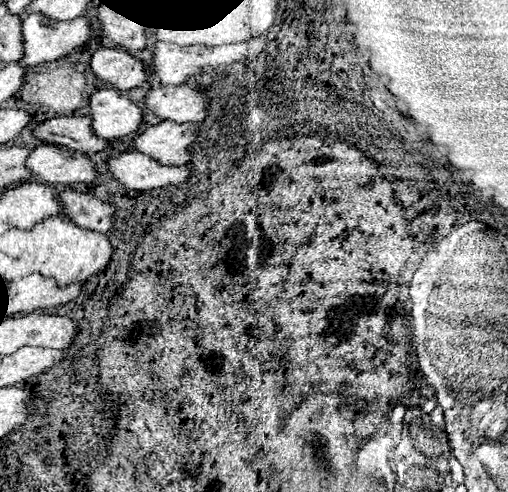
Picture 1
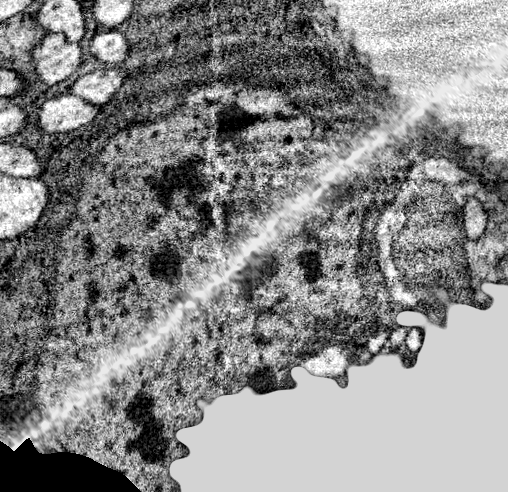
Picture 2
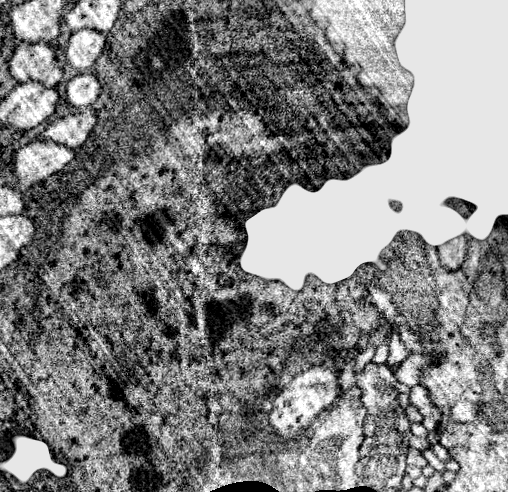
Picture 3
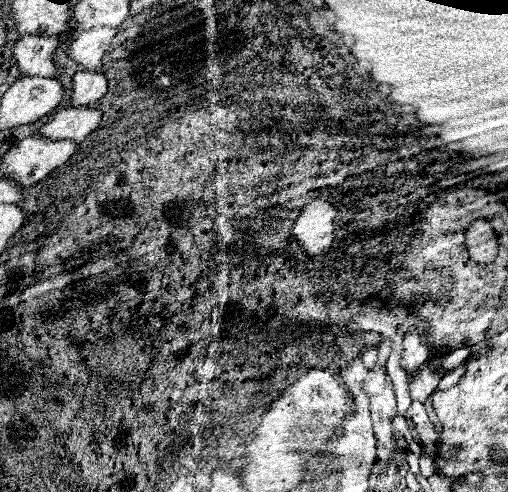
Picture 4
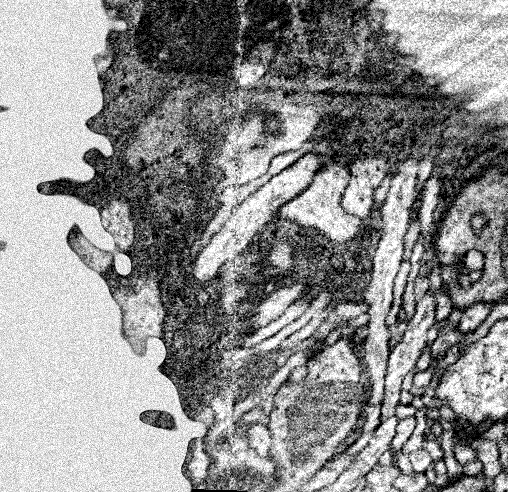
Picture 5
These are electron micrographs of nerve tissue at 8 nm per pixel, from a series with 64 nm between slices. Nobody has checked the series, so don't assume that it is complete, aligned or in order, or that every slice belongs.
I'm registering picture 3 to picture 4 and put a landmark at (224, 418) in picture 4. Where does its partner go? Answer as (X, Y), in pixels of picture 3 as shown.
(235, 410)

